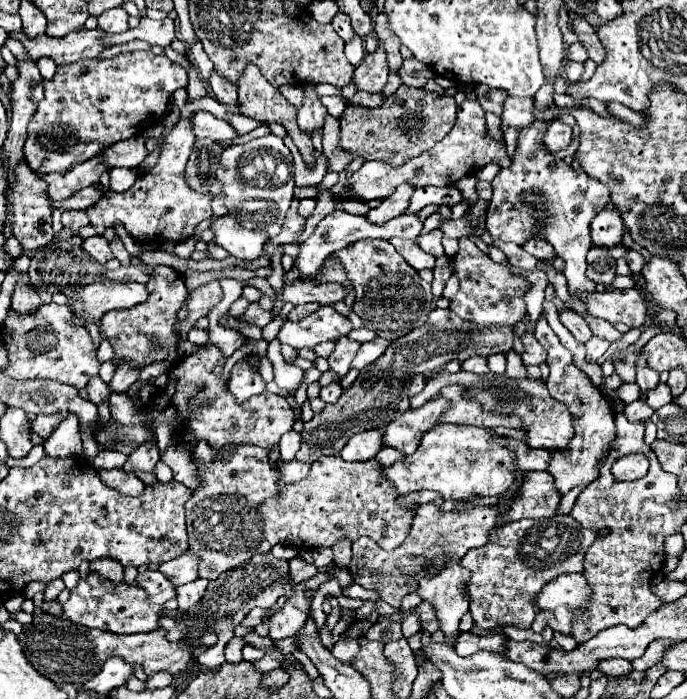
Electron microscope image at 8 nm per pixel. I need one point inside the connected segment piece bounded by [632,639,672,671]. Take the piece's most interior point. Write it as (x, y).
(656, 649)

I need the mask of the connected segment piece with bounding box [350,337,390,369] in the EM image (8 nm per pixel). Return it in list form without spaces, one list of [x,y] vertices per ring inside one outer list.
[[[376,337],[374,341],[362,343],[358,349],[358,355],[354,357],[354,361],[350,365],[350,369],[362,369],[362,367],[374,363],[374,359],[378,359],[382,355],[382,351],[386,351],[388,345],[390,345],[390,341],[386,341],[382,337]]]

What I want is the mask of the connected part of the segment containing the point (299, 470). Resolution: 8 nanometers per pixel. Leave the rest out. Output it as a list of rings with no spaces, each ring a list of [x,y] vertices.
[[[296,459],[280,465],[280,473],[282,473],[282,481],[284,483],[300,481],[300,479],[304,479],[308,475],[308,471],[310,471],[310,465],[302,463],[302,461],[296,461]]]

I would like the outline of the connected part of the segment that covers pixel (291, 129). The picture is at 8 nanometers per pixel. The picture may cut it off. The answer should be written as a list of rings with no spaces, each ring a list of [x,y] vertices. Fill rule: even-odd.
[[[246,65],[246,69],[242,71],[240,79],[238,79],[238,113],[244,115],[244,117],[250,117],[250,119],[256,119],[256,121],[278,121],[284,125],[284,129],[288,131],[288,135],[292,137],[292,141],[296,143],[304,163],[308,169],[314,169],[314,147],[312,147],[312,141],[310,141],[310,135],[306,131],[302,131],[296,123],[296,107],[292,103],[288,103],[278,89],[274,89],[260,73],[260,69],[256,65]]]

